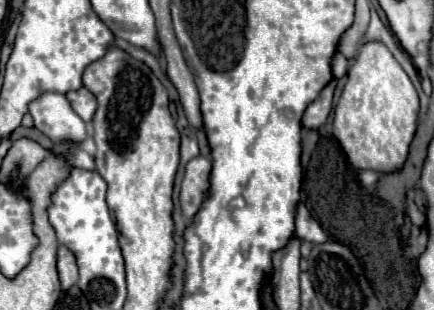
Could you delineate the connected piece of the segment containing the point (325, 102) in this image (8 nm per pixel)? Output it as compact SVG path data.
M332 79L322 89L322 93L318 95L318 99L308 105L308 109L302 115L302 127L306 127L306 129L318 129L320 125L326 123L326 119L330 115L330 109L332 109L332 93L334 93L334 87L336 87L336 79Z

